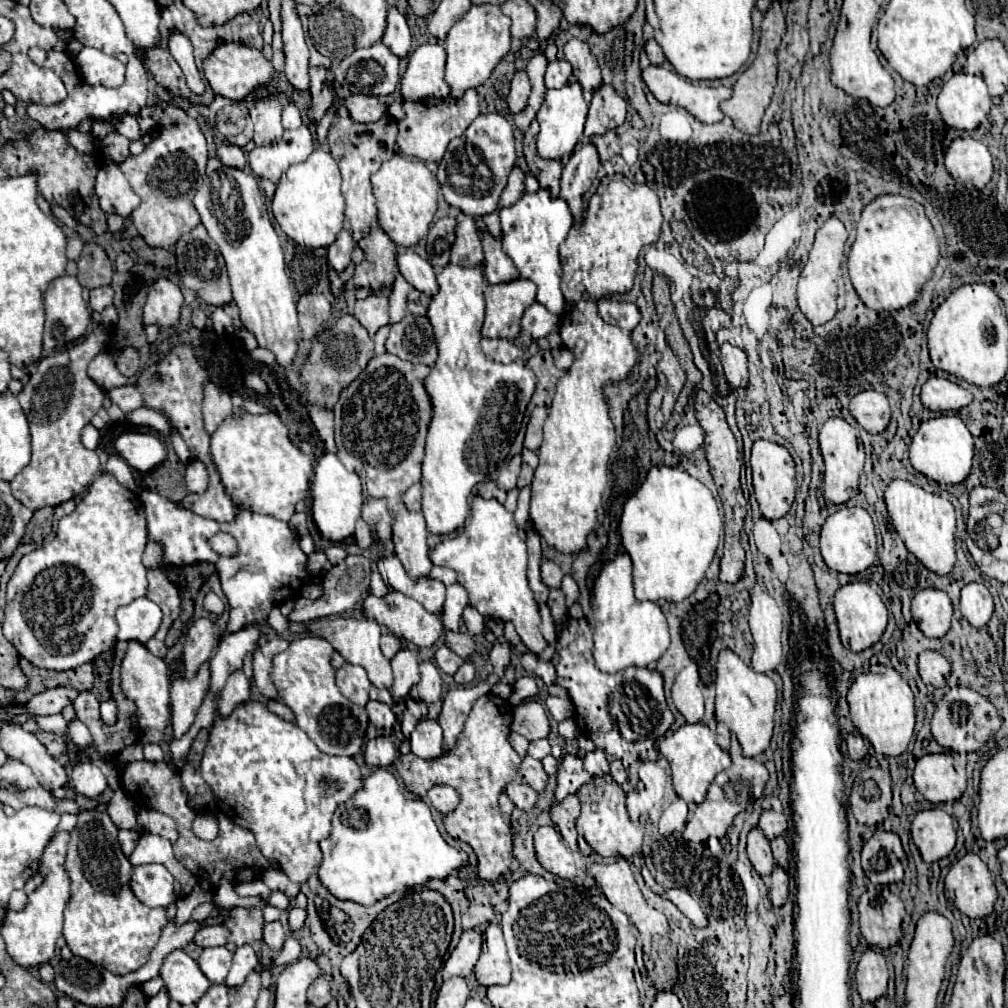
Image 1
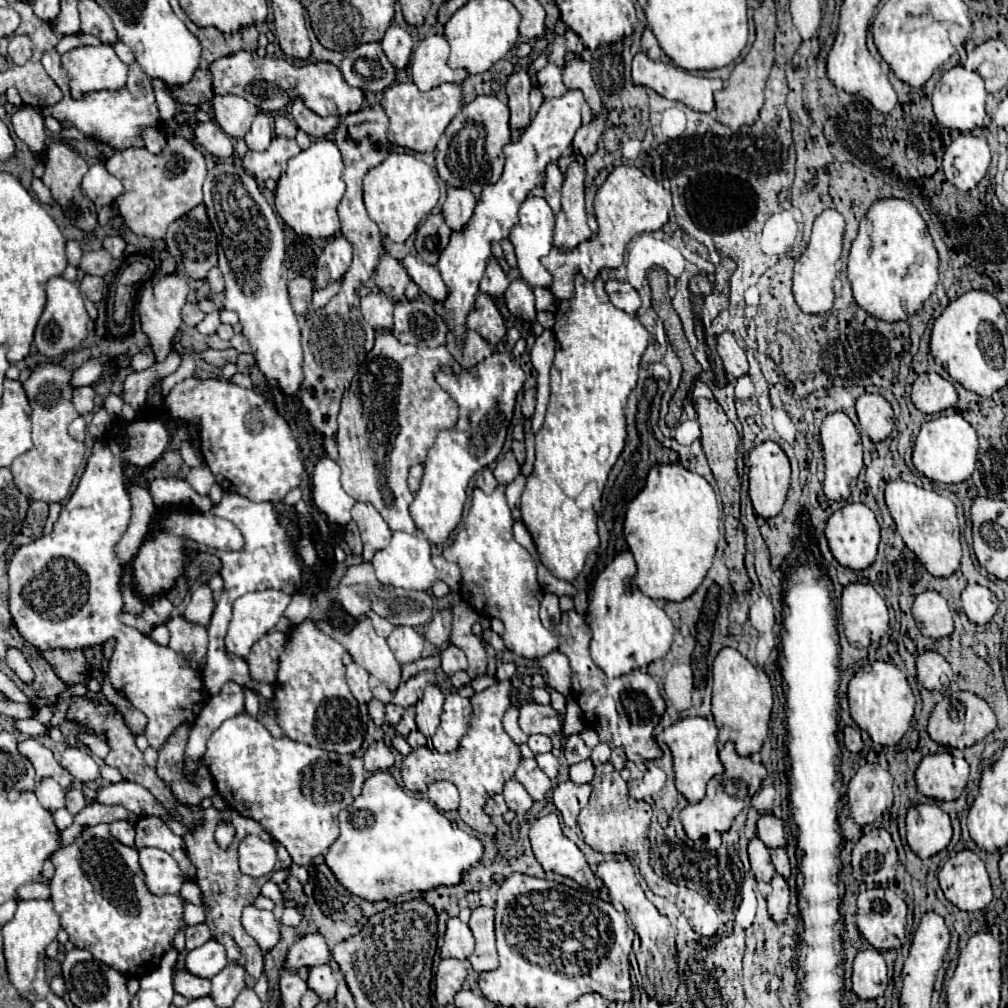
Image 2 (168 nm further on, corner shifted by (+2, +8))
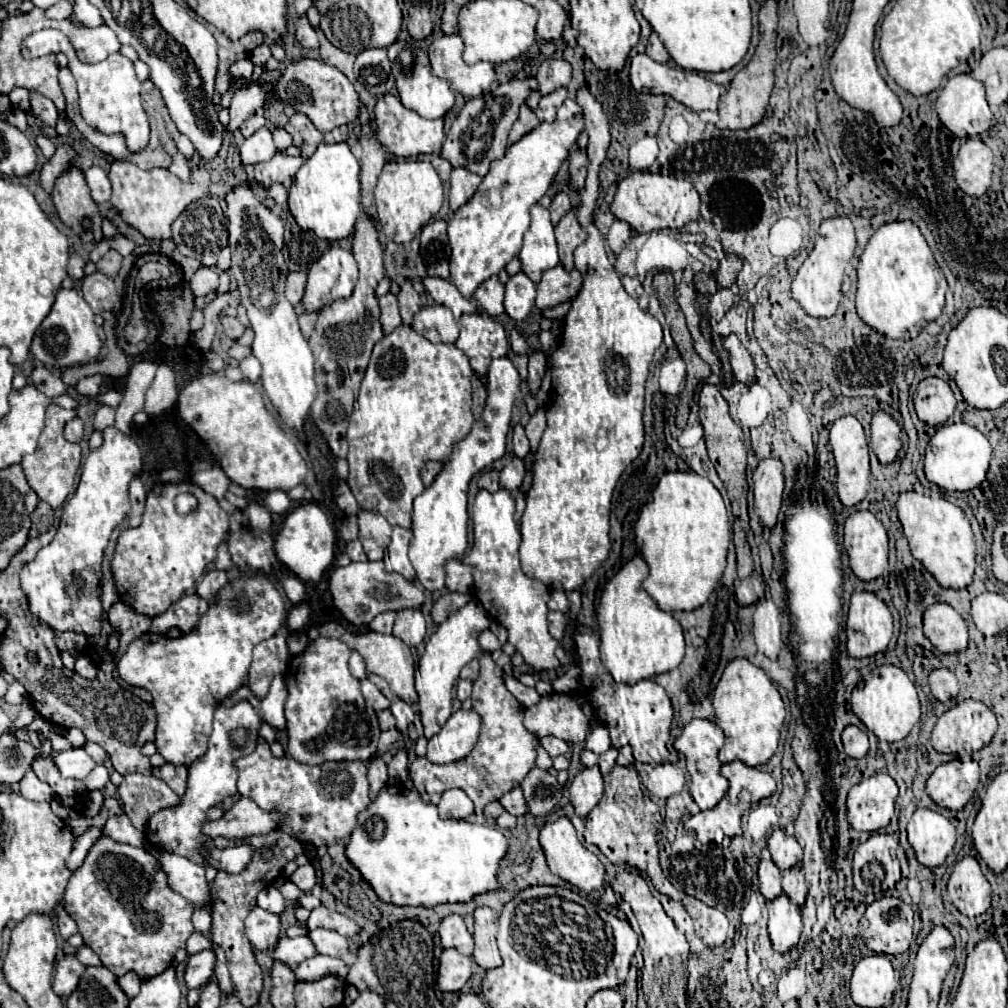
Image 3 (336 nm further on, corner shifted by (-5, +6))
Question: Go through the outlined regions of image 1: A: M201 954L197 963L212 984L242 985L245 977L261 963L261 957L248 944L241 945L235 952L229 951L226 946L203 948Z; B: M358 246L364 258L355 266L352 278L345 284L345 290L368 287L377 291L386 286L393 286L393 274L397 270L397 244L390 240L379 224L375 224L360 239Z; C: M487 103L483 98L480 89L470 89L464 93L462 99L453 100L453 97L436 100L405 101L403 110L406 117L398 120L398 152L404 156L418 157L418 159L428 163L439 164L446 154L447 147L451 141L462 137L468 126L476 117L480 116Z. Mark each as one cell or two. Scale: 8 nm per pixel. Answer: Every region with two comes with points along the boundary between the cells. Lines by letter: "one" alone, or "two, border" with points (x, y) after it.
A: two, border (233, 952), (232, 962), (224, 979), (225, 982)
B: one
C: one

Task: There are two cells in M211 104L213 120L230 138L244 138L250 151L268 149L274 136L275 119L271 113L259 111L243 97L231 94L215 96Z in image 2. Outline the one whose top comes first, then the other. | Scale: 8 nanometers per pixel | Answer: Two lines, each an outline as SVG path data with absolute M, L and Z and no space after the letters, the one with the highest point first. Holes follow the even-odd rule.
M237 95L215 96L211 104L213 120L234 141L246 136L259 112L256 105Z
M259 111L252 126L244 137L250 151L262 152L268 149L274 136L274 117L271 113Z

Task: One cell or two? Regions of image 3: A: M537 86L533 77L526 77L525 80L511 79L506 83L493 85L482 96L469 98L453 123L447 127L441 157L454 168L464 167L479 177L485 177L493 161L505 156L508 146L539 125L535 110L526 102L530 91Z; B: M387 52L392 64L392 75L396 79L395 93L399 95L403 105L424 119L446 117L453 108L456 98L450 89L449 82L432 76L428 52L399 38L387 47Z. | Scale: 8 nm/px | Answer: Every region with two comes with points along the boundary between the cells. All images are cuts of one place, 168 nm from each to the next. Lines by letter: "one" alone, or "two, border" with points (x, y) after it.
A: two, border (525, 102), (519, 107), (517, 118), (507, 135), (508, 145)
B: one

